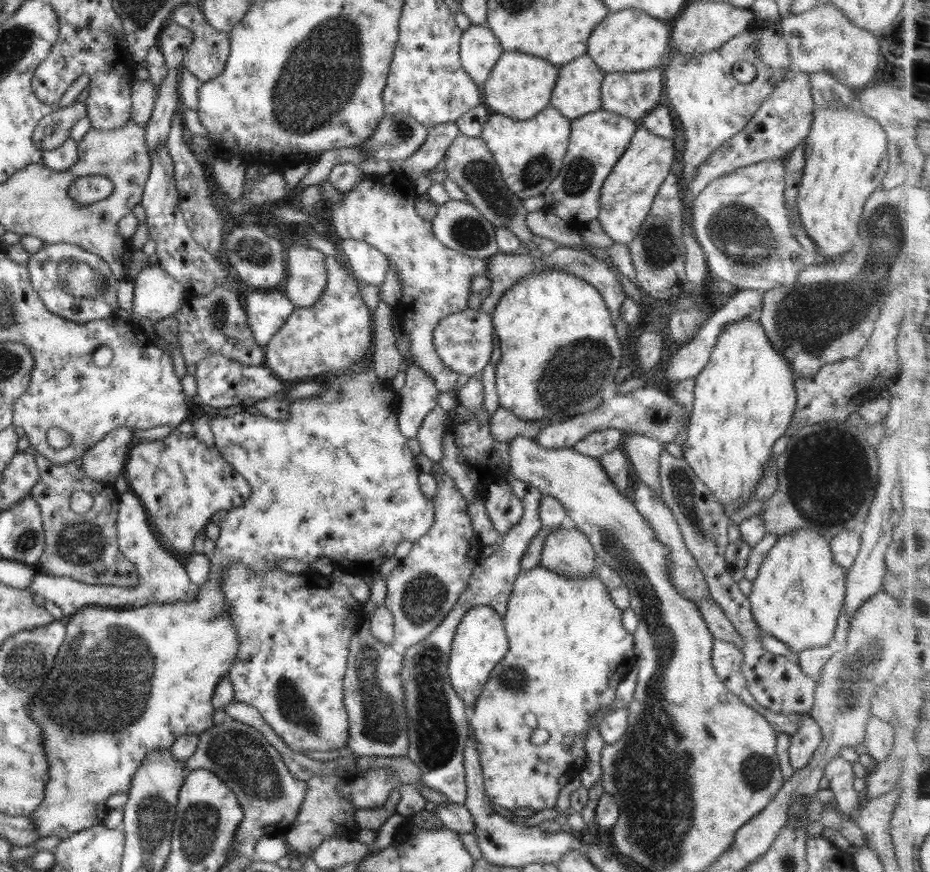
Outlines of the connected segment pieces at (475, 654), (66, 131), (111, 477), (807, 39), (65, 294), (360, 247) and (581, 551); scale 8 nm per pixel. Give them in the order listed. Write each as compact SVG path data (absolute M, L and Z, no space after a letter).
M488 605L472 607L461 618L455 630L451 644L448 674L453 689L465 702L471 712L484 685L489 681L490 673L503 660L508 652L509 640L503 625L503 618Z
M85 103L55 110L39 120L32 135L32 142L44 150L58 149L69 139L74 124L85 116Z
M122 426L116 430L110 431L102 440L96 442L81 456L81 469L88 478L99 480L100 482L114 483L117 477L124 473L124 465L127 459L127 454L130 448L134 445L135 436L133 436L133 430L136 428L130 428L129 426Z
M831 3L815 6L802 14L790 14L778 21L783 39L787 42L789 55L789 68L793 71L822 72L829 74L851 87L855 92L856 88L864 88L876 74L876 68L880 64L880 50L878 40L874 33L863 28L858 28L850 22L846 15Z
M68 243L44 245L28 260L30 281L48 311L66 321L87 324L114 314L119 282L100 256Z
M339 239L336 246L348 260L354 279L376 287L384 283L389 270L386 255L380 254L367 242L354 239Z
M580 530L552 531L541 548L540 565L569 578L586 578L596 570L593 546Z

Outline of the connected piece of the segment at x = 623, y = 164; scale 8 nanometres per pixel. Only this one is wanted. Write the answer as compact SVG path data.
M639 124L624 154L618 159L600 189L600 212L597 219L602 230L614 243L628 246L637 236L642 222L648 216L657 190L671 171L672 162L673 139L654 136L649 129Z

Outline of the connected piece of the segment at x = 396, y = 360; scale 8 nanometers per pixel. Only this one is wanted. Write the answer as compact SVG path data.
M379 301L375 312L371 313L373 320L373 348L370 361L379 380L391 380L403 366L403 356L399 353L396 337L390 325L392 307L384 301Z

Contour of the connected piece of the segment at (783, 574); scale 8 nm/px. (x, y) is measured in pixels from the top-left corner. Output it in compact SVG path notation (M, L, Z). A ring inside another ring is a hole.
M797 529L782 535L768 551L760 565L757 578L752 581L749 595L752 616L764 634L775 636L784 644L788 644L795 657L806 648L827 646L833 640L836 620L843 612L845 576L846 569L834 560L829 541L818 532Z

